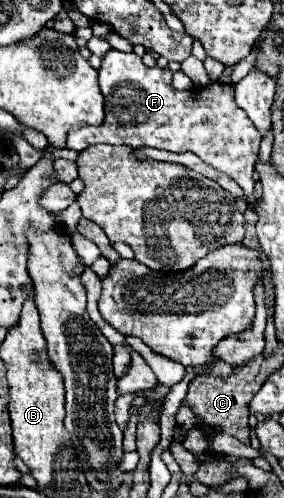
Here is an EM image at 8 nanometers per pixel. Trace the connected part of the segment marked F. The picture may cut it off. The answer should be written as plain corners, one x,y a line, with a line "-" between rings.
109,50
107,56
103,58
101,70
99,70
99,88
103,90
105,96
105,120
101,126
81,126
73,128
67,134
65,148
73,150
85,150
91,144
105,142
105,144
127,144
133,148
161,148
169,152
193,152
197,154
203,162
213,166
215,170
227,174
233,178
245,192
247,196
253,196
253,172
255,172
255,162
259,154
259,142
261,134
255,128
255,124
249,120
249,116
235,104
233,100
233,86
215,82
209,90
203,88
191,88
185,92
177,92
171,88
171,70
169,68
147,68
143,60
137,54
125,54
119,50

